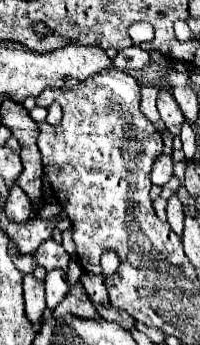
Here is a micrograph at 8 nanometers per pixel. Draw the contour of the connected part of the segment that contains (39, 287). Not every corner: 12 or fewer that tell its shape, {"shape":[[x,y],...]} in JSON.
{"shape":[[23,277],[25,315],[35,329],[45,311],[45,285]]}

